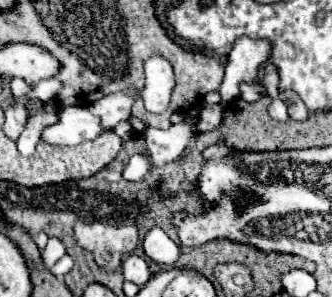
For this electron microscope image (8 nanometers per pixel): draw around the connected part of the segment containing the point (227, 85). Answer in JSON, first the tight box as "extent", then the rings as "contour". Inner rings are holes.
{"extent":[220,36,272,106],"contour":[[[240,36],[232,46],[226,58],[226,74],[220,86],[222,106],[236,102],[240,98],[240,84],[254,84],[258,80],[258,64],[264,64],[272,54],[270,40],[252,40],[248,36]]]}

